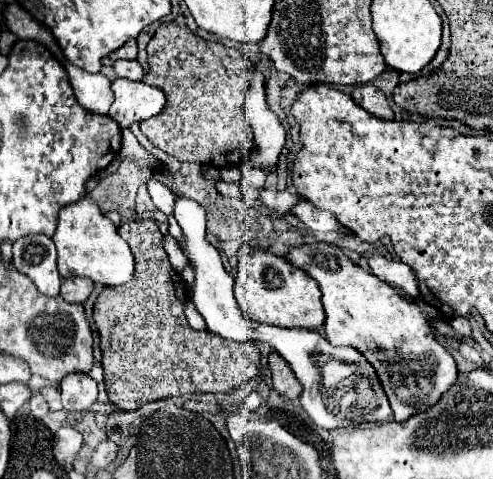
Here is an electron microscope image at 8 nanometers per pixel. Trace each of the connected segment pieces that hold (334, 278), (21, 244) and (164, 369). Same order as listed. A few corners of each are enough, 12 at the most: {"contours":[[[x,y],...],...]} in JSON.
{"contours":[[[329,242],[285,258],[323,292],[325,338],[373,364],[395,422],[457,380],[421,296]],[[23,236],[13,264],[45,296],[57,296],[61,276],[49,236]],[[157,222],[117,232],[129,282],[93,308],[119,410],[235,392],[257,342],[189,326]]]}

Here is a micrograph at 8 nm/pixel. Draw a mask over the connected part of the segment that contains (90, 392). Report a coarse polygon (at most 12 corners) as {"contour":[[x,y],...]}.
{"contour":[[87,374],[61,382],[65,412],[87,412],[97,400],[97,384]]}

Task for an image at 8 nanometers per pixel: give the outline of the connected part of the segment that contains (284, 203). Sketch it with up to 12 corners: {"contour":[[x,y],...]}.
{"contour":[[261,192],[261,202],[287,212],[299,196],[293,192]]}

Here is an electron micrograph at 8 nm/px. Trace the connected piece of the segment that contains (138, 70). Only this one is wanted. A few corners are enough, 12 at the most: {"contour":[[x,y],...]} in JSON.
{"contour":[[117,60],[113,64],[119,78],[143,80],[137,60]]}

